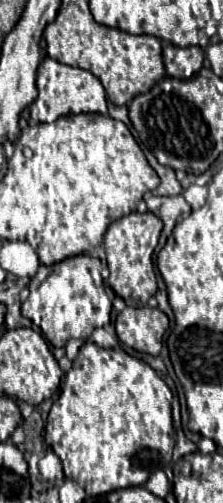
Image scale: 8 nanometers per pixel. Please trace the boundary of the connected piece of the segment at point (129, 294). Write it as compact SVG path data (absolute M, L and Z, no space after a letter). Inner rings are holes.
M135 211L111 223L105 233L106 260L111 273L106 284L131 307L147 305L149 297L157 291L157 277L153 271L153 251L159 243L161 229L163 221L157 215L153 215L151 211L147 213Z

